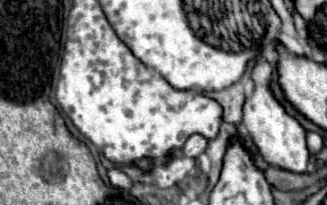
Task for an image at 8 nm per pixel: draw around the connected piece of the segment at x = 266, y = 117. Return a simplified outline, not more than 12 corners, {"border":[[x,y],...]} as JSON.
{"border":[[260,57],[244,125],[274,167],[304,173],[306,131],[270,89]]}

